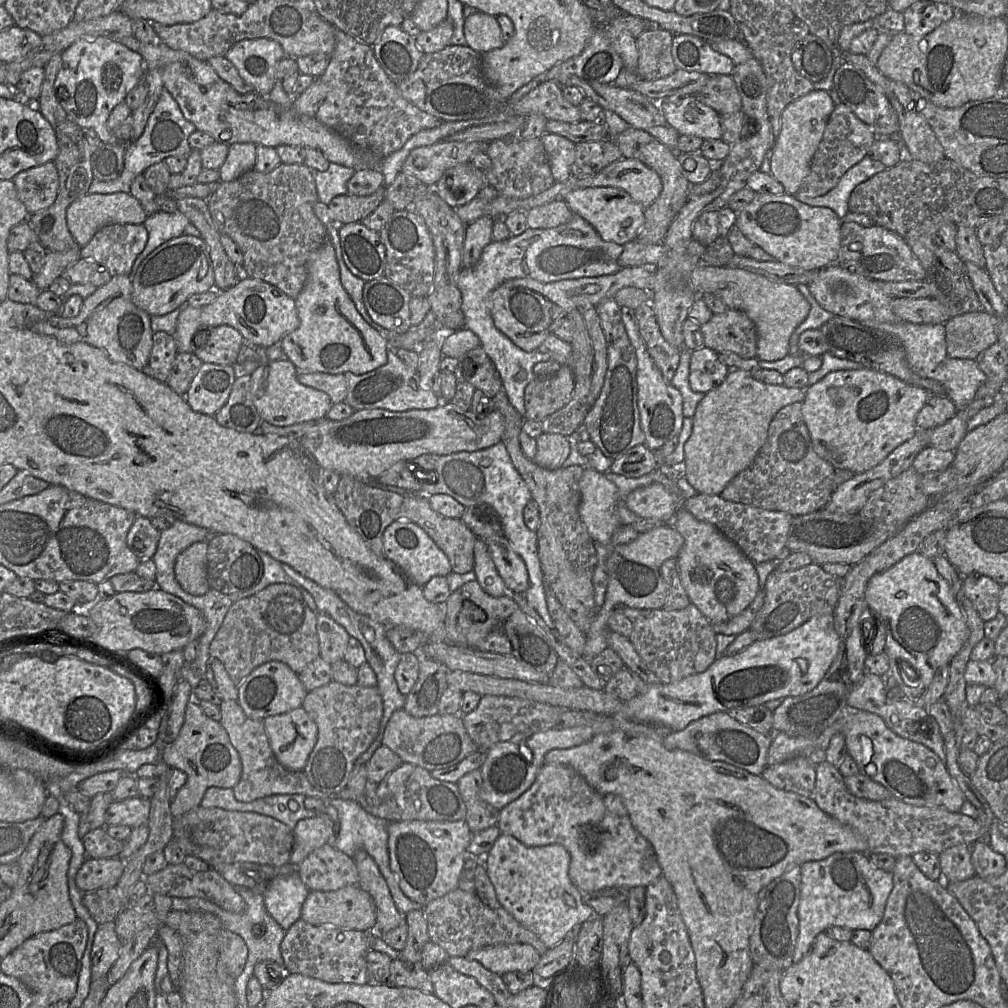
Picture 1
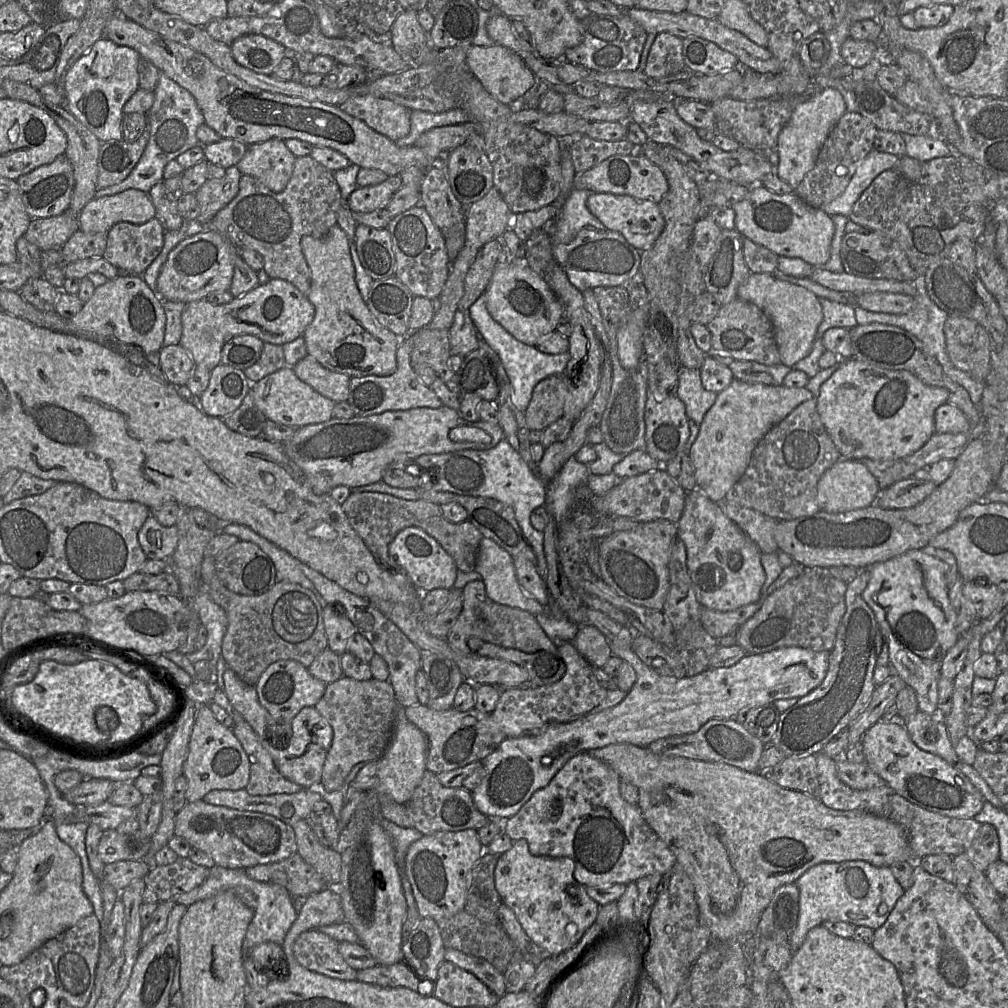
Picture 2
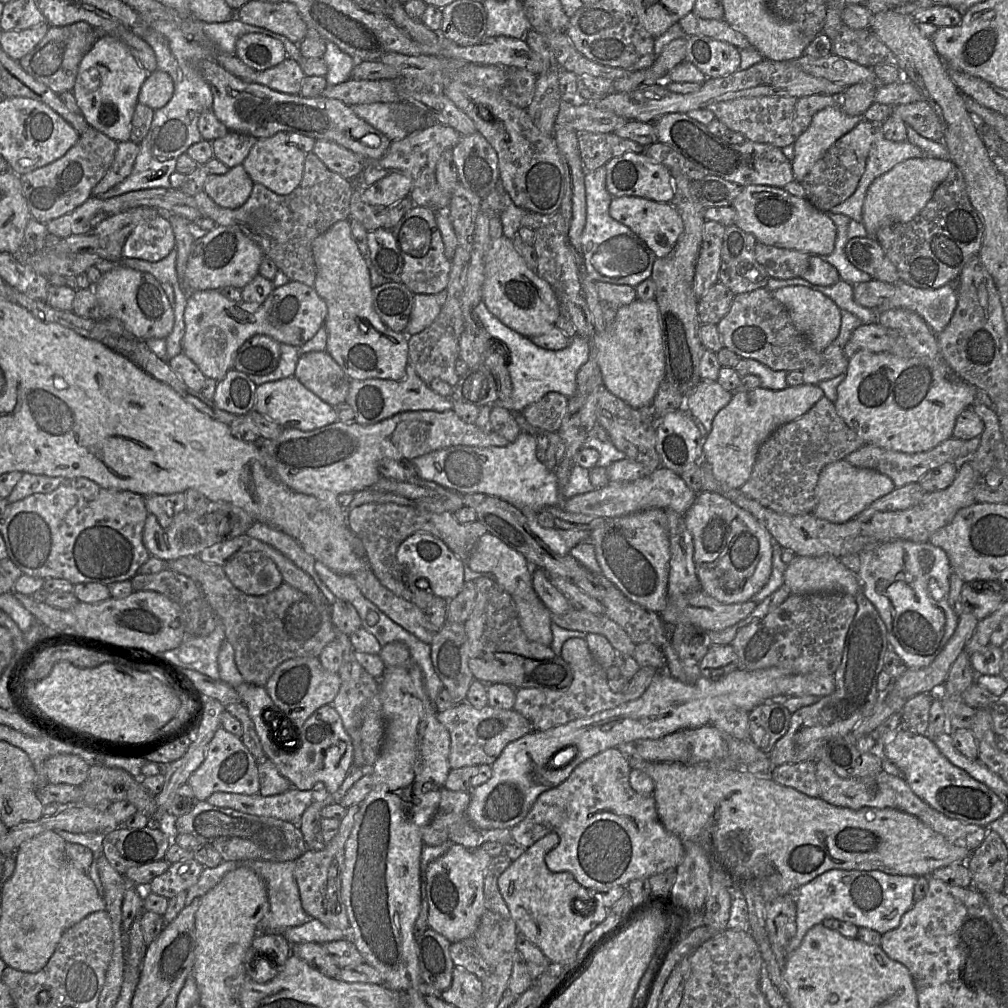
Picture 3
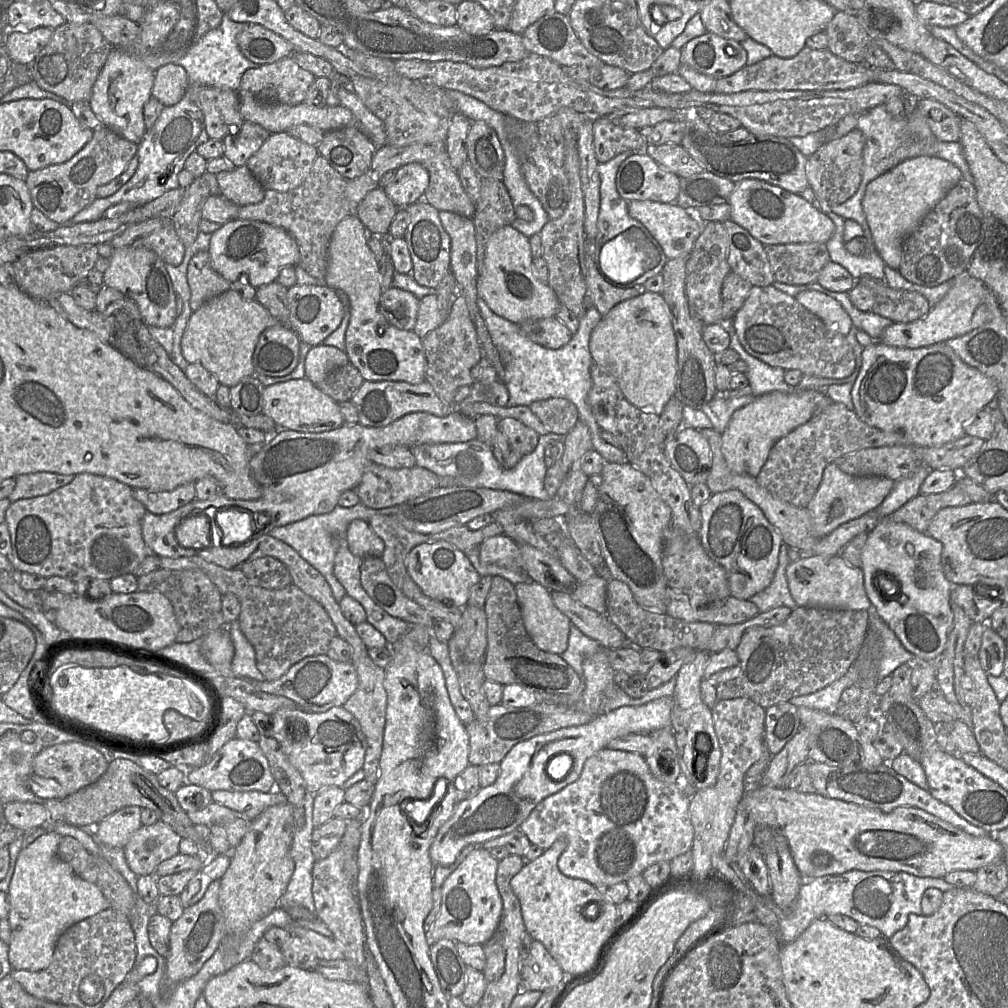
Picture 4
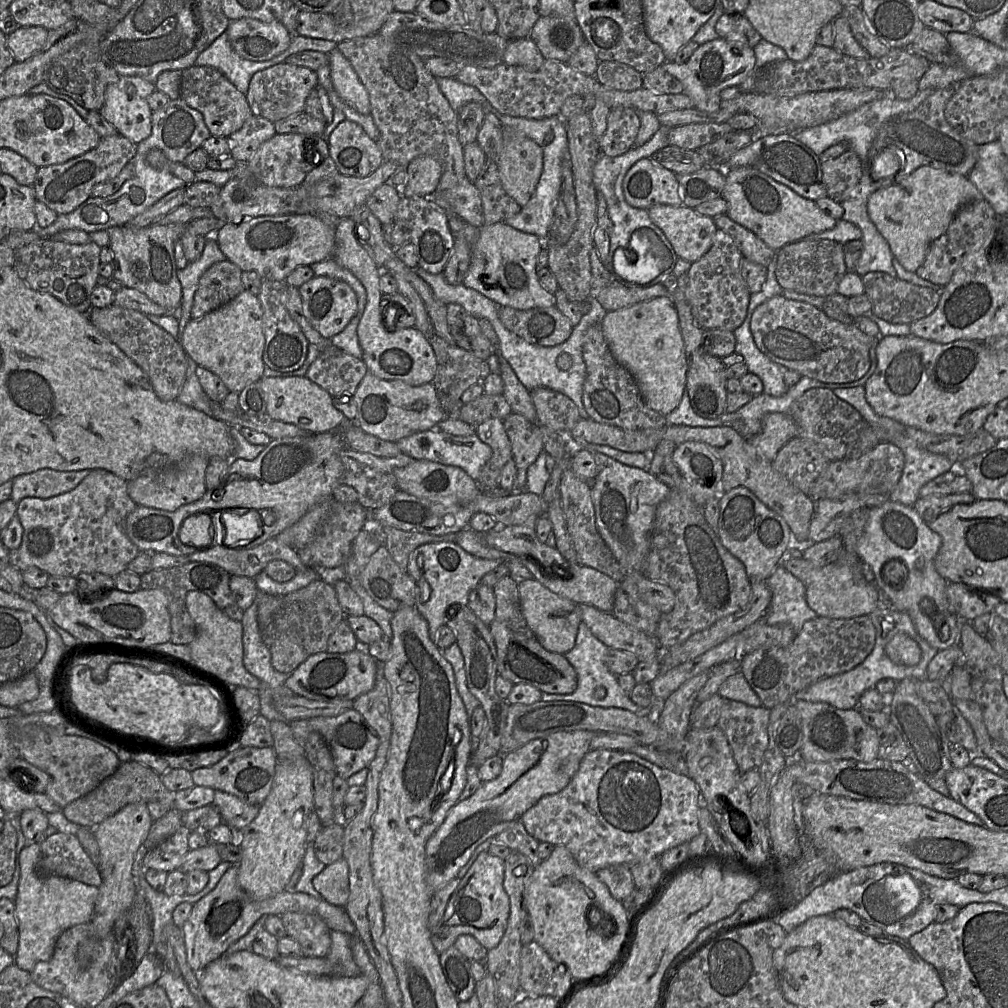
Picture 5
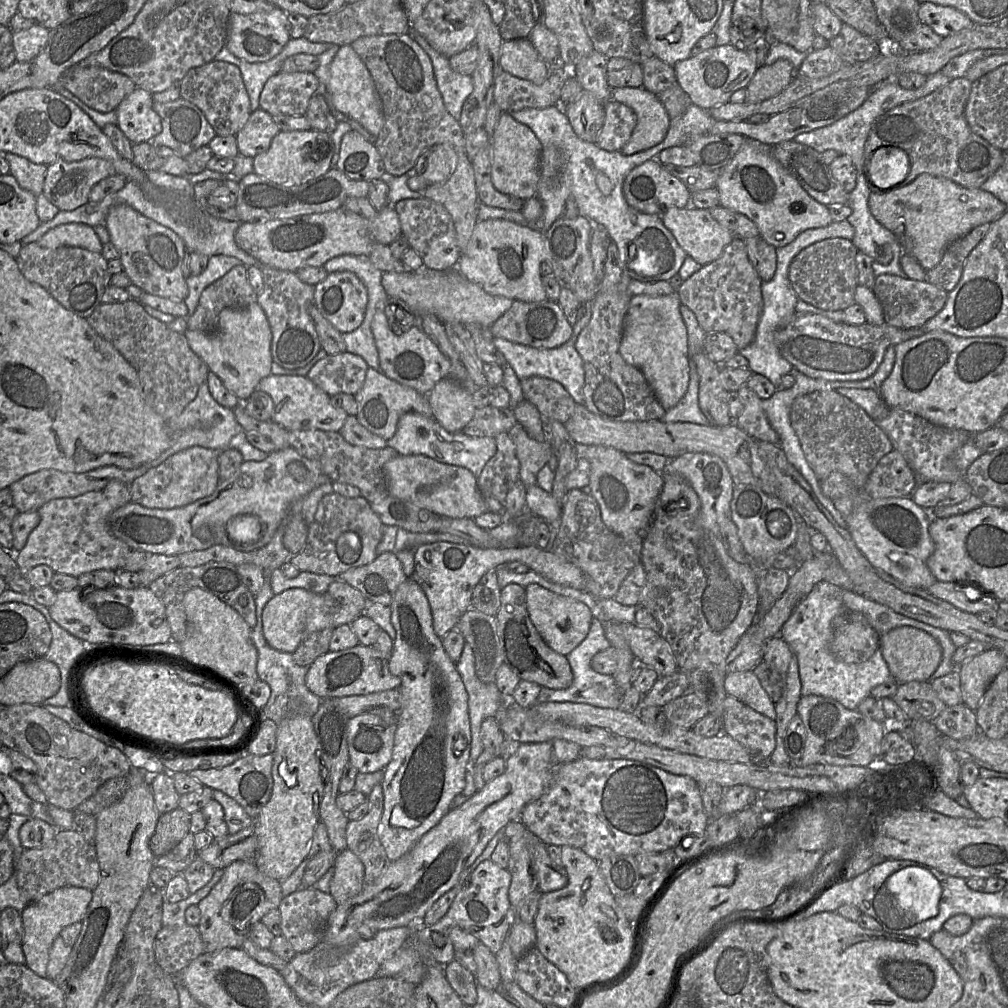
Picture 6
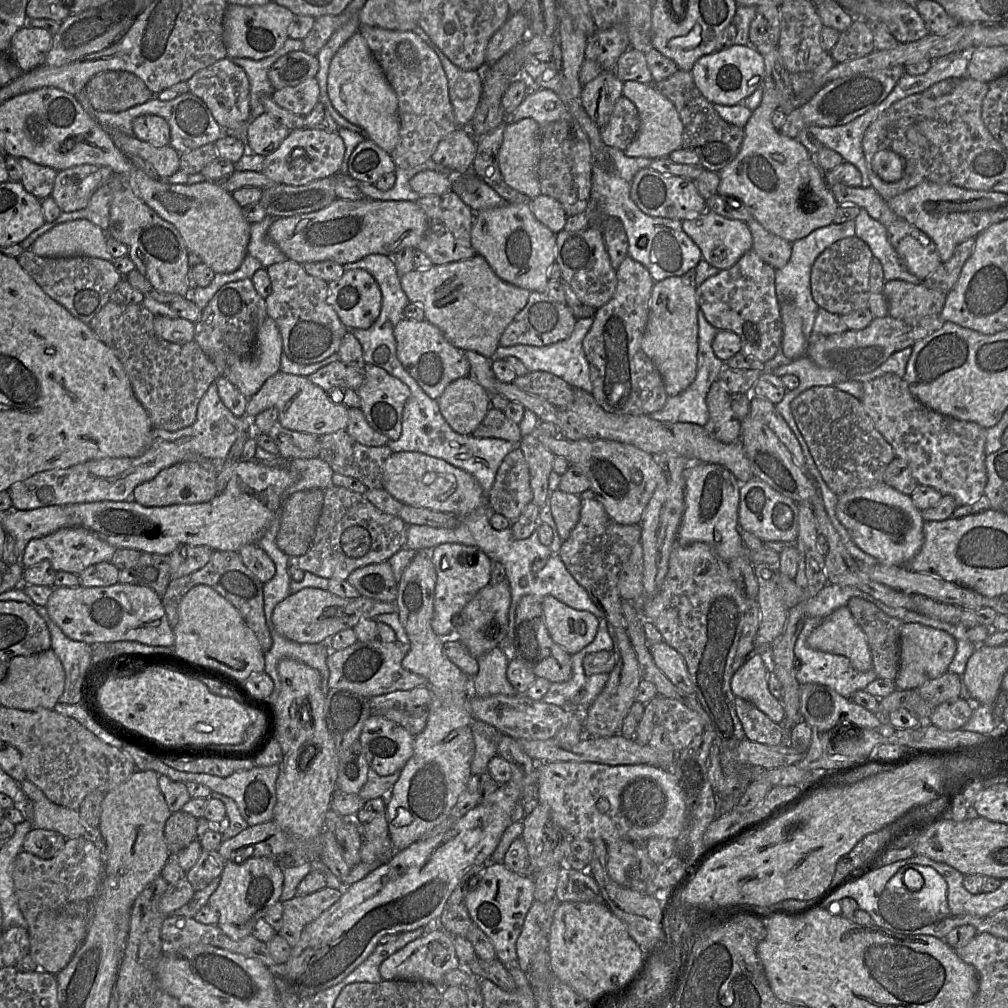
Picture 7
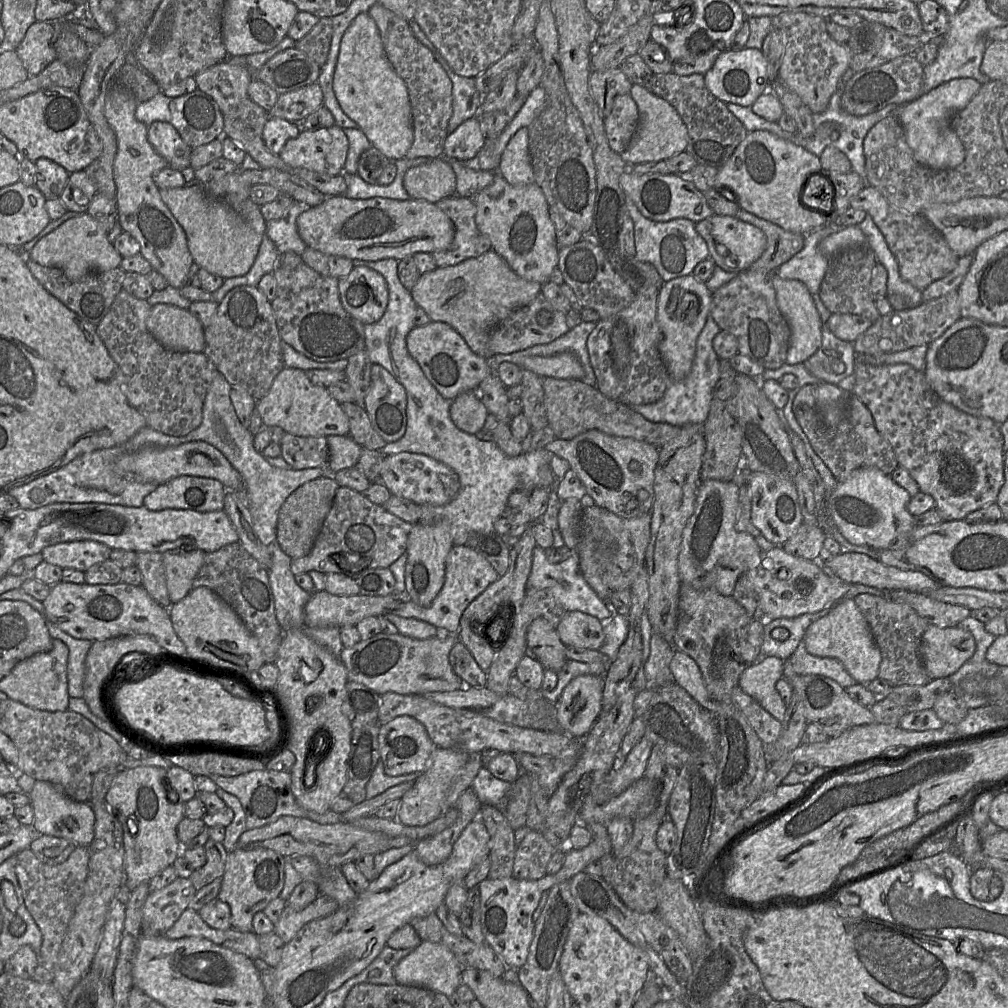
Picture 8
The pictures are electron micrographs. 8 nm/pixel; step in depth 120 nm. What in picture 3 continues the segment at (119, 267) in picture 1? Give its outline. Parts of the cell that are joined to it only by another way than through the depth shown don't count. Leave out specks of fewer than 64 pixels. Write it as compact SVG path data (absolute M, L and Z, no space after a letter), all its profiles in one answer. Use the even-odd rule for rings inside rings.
M166 215L139 224L125 239L122 258L158 262L175 246L175 236Z

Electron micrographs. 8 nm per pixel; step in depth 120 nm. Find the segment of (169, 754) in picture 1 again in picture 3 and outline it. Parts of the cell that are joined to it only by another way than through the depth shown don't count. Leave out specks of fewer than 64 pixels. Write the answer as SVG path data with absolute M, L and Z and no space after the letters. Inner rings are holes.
M220 726L208 747L202 764L187 780L199 801L206 801L215 792L252 795L259 793L260 783L257 760L238 737Z

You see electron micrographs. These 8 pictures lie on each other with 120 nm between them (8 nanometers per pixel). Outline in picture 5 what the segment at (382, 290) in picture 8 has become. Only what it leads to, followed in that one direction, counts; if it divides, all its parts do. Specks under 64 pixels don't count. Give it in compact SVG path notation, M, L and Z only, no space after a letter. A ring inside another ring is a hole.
M314 276L298 288L303 314L310 325L326 339L340 333L357 312L357 296L344 281L326 276Z

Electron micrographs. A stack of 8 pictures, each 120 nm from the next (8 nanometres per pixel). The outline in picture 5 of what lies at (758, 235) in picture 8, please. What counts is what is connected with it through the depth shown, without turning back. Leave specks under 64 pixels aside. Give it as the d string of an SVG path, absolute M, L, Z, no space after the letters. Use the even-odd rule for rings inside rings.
M656 205L647 212L680 259L693 263L710 249L718 229L712 217L700 215L683 205Z

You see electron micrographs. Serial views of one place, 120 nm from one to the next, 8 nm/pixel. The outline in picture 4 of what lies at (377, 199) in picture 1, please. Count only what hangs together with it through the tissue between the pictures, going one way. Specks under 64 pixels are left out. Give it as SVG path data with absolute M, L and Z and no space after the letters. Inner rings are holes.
M412 162L395 170L393 179L383 188L398 207L406 207L423 199L429 184L429 172L420 163Z

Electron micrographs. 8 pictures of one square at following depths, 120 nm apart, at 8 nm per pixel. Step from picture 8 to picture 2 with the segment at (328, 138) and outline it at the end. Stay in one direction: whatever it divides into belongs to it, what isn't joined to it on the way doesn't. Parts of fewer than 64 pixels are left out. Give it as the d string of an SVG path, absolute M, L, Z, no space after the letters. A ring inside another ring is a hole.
M278 138L248 145L243 158L236 164L242 175L256 178L273 192L287 186L296 156Z

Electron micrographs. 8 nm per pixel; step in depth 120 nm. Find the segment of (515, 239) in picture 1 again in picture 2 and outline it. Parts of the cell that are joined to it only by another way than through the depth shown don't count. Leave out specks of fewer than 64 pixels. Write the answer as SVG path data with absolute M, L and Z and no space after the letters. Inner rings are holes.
M572 190L556 218L542 227L550 234L553 257L565 271L570 283L581 292L596 287L633 286L640 275L641 252L631 246L620 233L607 229L589 211L587 199L591 193L589 190ZM485 292L470 306L469 315L479 335L499 356L511 384L512 401L516 408L524 413L536 384L546 377L561 375L564 372L570 359L568 351L561 354L545 354L535 346L523 344L515 339L487 311Z

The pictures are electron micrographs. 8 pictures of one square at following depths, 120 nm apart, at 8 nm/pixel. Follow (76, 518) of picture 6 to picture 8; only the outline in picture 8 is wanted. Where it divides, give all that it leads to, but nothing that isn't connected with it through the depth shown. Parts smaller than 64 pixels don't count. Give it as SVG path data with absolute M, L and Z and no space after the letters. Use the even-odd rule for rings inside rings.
M83 540L58 543L41 551L43 561L85 572L94 564L109 559L111 548L97 541Z

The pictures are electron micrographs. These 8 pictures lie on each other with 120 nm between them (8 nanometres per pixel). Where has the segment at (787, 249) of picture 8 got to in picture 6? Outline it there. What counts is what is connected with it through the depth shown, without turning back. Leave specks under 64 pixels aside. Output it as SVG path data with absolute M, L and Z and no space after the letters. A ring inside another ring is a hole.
M761 236L743 239L748 258L763 282L770 281L776 272L776 248Z

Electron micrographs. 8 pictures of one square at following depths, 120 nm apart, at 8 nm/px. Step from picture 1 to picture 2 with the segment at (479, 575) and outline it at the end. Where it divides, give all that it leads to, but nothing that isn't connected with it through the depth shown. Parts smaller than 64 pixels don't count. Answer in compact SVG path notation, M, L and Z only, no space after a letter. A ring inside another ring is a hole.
M489 538L480 541L475 570L482 576L486 594L494 602L528 611L536 616L549 609L521 588L513 557Z

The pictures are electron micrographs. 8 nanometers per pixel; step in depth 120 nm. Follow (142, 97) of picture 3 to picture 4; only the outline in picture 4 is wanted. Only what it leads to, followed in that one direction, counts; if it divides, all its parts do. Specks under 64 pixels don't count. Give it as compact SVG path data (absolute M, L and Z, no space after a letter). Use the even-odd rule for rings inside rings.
M166 64L154 71L151 97L160 101L164 107L177 104L186 94L188 77L185 69L177 64Z

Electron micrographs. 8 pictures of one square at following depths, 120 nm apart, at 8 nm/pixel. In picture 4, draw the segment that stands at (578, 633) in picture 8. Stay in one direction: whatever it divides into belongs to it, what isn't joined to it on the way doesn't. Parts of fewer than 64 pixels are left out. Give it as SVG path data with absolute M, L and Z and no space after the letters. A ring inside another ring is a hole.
M534 582L514 585L525 629L535 645L562 654L568 646L570 619L554 604L550 591Z

